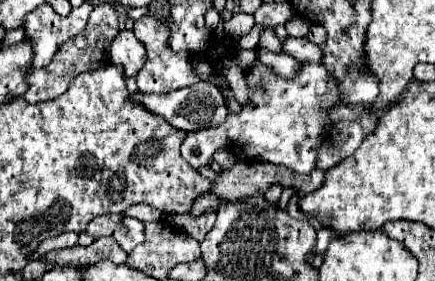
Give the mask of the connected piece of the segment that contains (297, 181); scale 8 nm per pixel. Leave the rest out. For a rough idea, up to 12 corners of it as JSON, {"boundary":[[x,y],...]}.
{"boundary":[[235,163],[219,173],[209,193],[237,201],[273,183],[309,193],[325,171],[299,175],[283,165]]}

